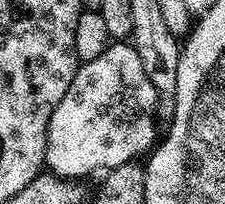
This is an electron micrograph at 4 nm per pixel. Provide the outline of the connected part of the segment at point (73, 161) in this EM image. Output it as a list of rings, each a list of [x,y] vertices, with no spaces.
[[[116,40],[97,59],[89,59],[76,68],[69,91],[53,107],[43,156],[46,168],[57,177],[76,179],[98,169],[110,171],[132,164],[156,144],[155,108],[160,105],[159,93],[149,83],[135,46]]]

